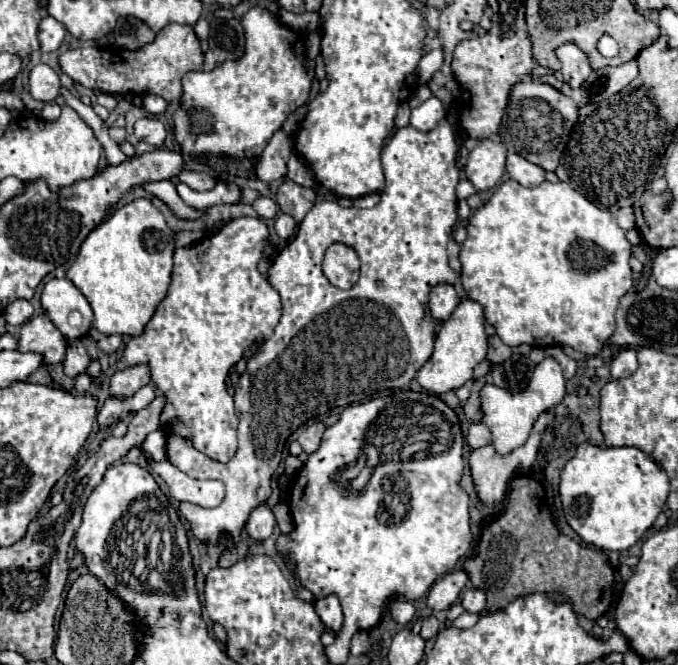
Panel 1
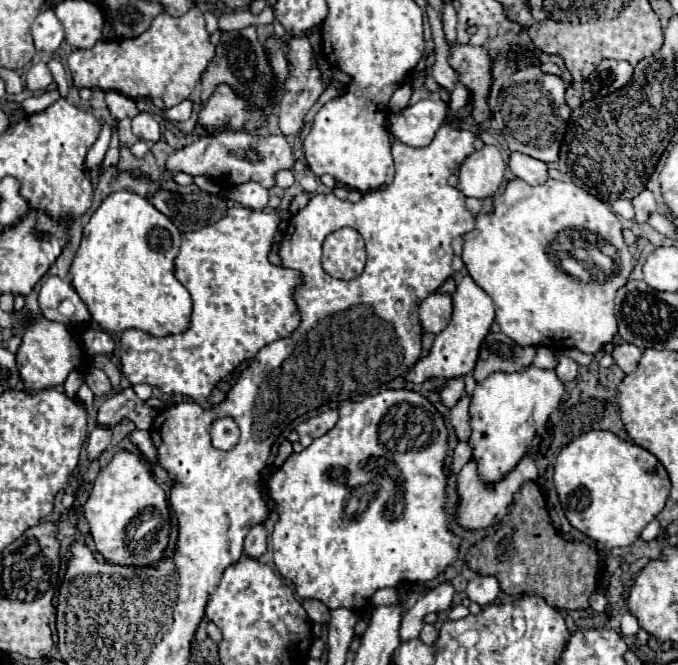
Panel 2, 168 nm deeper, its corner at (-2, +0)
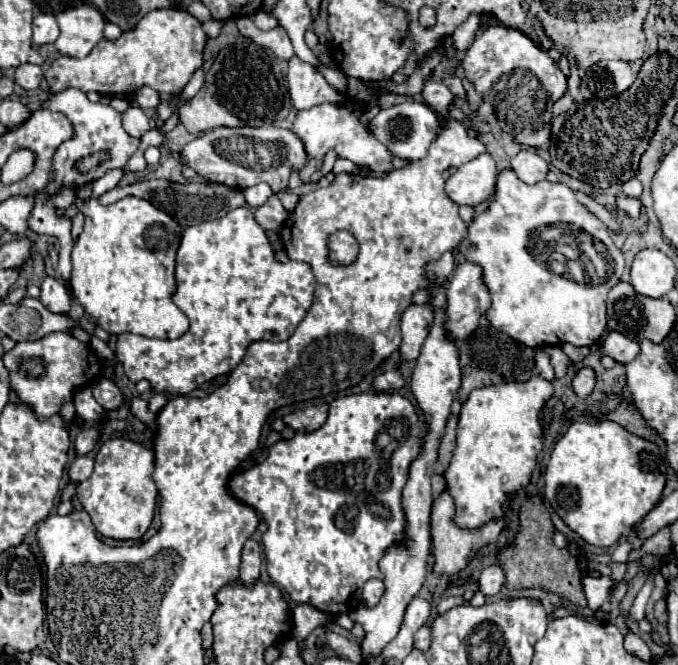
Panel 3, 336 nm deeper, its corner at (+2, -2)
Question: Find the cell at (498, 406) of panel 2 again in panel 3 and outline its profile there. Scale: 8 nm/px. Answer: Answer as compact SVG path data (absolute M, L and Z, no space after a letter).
M530 377L524 383L490 385L468 395L460 411L458 445L444 473L446 487L456 503L456 525L480 527L490 519L502 517L506 495L528 485L542 451L540 413L552 393L554 387L550 381Z

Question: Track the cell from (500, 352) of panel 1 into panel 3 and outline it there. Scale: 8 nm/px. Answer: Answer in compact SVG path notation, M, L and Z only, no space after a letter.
M478 327L464 343L460 343L460 367L462 367L462 387L458 399L466 401L472 389L496 385L504 381L528 381L534 373L534 349L516 343L512 337L492 329Z

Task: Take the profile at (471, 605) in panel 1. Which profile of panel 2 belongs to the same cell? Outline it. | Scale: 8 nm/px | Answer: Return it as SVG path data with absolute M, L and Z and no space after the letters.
M476 575L470 583L468 583L468 589L466 589L470 601L478 603L478 605L490 605L498 593L500 593L500 585L496 581L496 577L492 575Z

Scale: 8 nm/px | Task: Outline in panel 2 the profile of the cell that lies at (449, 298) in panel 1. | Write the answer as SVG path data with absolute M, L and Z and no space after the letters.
M432 293L428 295L418 309L418 319L424 333L440 333L452 317L452 299L450 295Z

